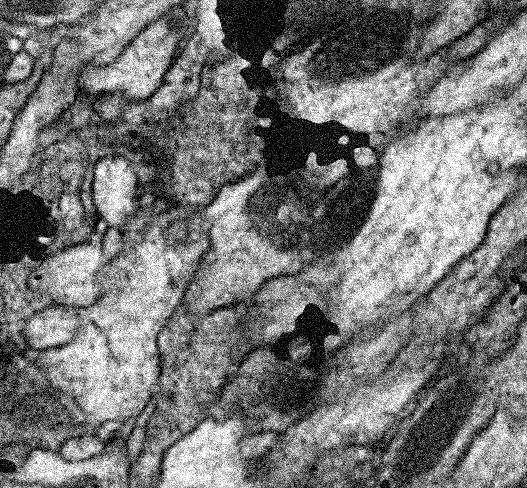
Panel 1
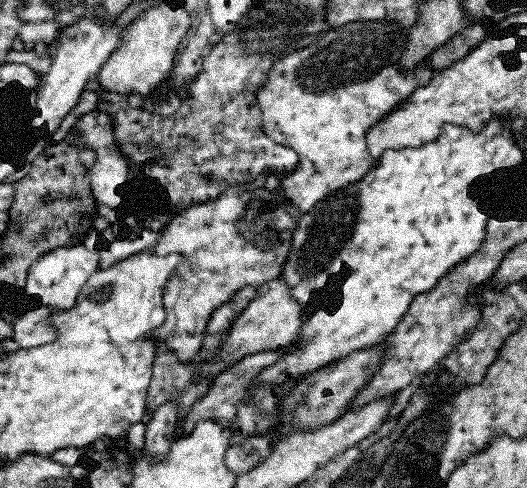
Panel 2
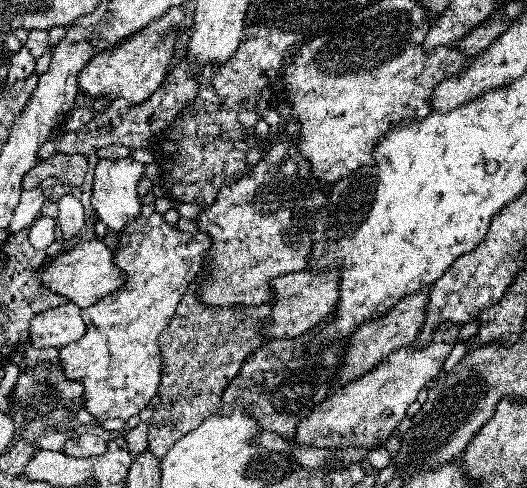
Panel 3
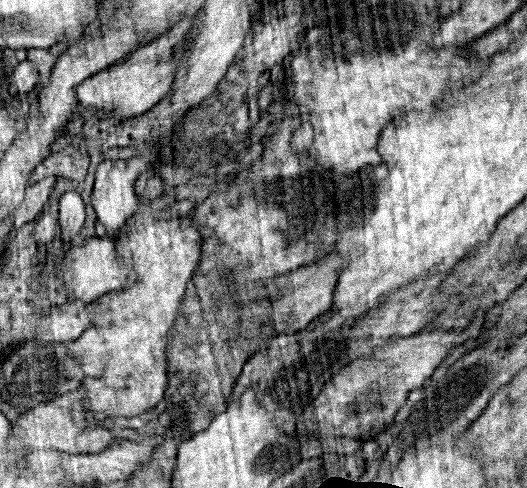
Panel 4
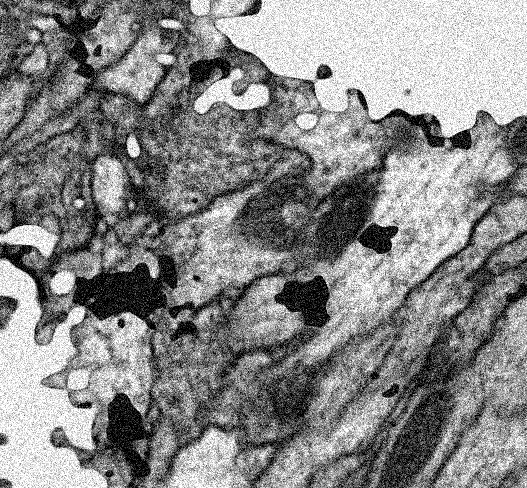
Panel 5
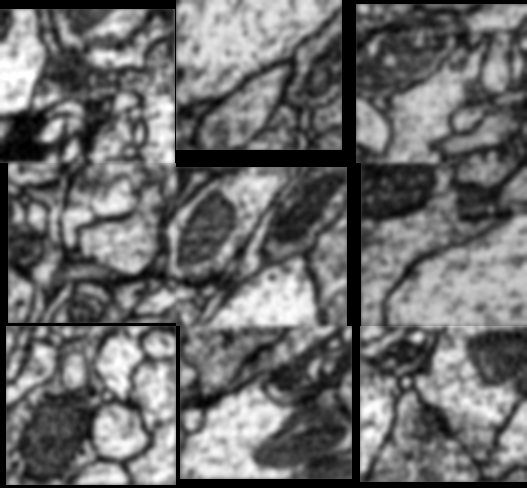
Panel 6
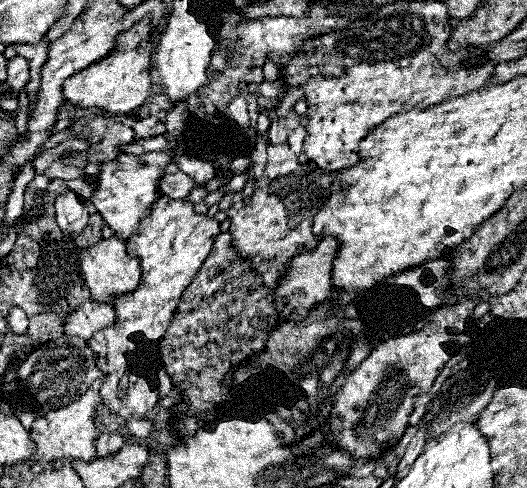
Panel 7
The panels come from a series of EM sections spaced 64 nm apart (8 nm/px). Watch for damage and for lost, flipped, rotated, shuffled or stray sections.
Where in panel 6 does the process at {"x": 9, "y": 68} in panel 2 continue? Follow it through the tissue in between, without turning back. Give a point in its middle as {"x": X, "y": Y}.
{"x": 36, "y": 214}

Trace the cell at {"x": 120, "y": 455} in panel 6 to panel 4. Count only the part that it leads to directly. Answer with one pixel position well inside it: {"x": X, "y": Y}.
{"x": 91, "y": 272}

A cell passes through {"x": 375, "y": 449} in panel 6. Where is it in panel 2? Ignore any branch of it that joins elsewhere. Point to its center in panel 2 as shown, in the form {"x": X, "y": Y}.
{"x": 93, "y": 384}

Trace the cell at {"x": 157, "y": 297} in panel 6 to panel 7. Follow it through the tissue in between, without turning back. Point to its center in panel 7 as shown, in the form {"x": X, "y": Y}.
{"x": 150, "y": 145}

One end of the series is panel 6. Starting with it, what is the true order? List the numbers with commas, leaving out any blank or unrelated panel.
6, 7, 4, 3, 1, 5, 2

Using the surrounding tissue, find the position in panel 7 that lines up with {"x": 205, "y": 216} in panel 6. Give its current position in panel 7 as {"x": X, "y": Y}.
{"x": 386, "y": 377}

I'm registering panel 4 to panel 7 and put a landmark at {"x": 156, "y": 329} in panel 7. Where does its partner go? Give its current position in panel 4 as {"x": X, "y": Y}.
{"x": 163, "y": 328}

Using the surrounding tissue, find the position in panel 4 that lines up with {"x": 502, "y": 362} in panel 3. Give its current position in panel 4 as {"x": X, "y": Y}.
{"x": 498, "y": 363}

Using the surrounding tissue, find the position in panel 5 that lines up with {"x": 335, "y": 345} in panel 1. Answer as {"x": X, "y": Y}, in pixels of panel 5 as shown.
{"x": 334, "y": 345}

